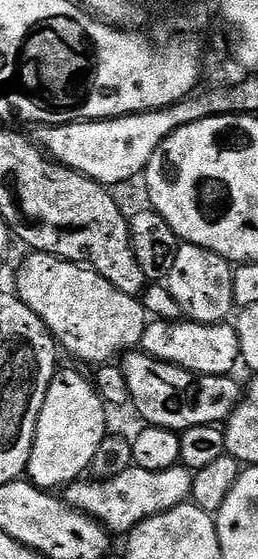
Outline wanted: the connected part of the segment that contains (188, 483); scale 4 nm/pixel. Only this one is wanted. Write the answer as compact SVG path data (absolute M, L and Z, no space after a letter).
M183 465L154 471L130 466L124 473L109 479L89 478L89 483L77 481L63 488L62 498L75 511L95 519L116 537L127 536L142 521L158 513L166 513L178 505L189 502L192 493L193 472Z

